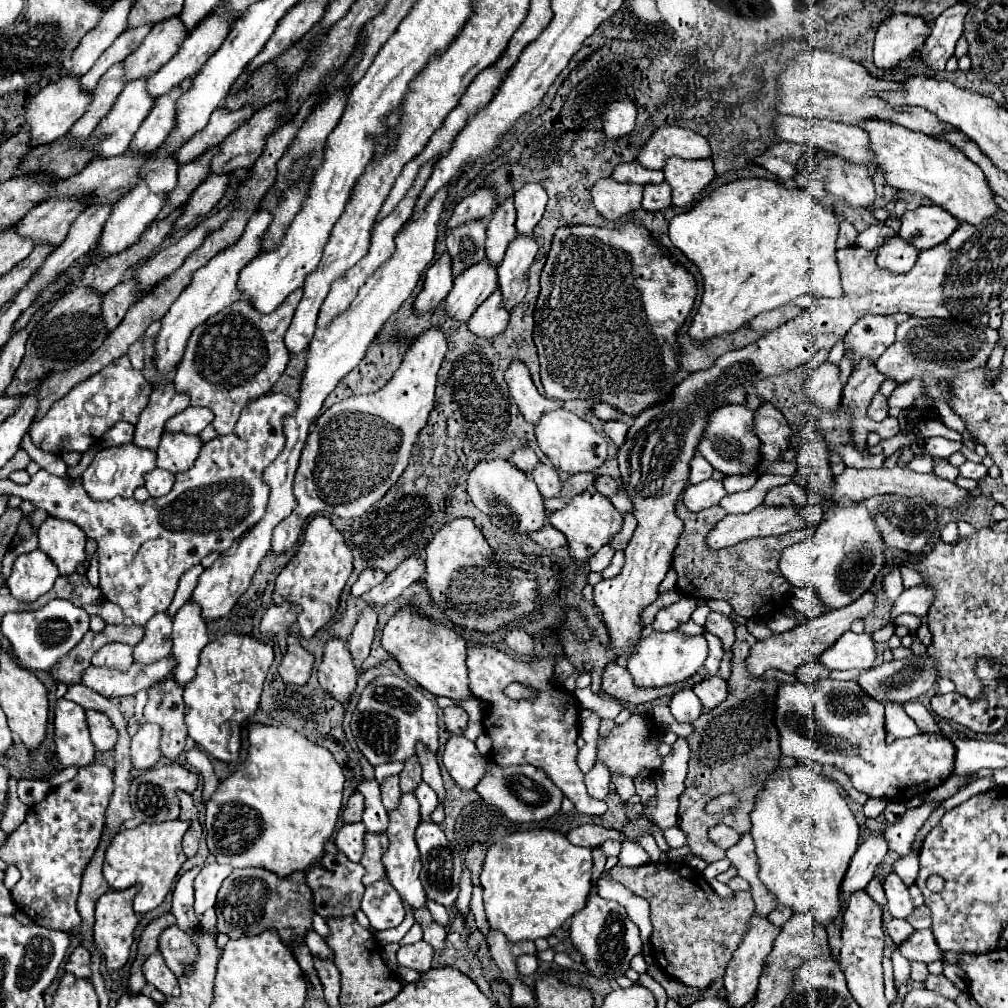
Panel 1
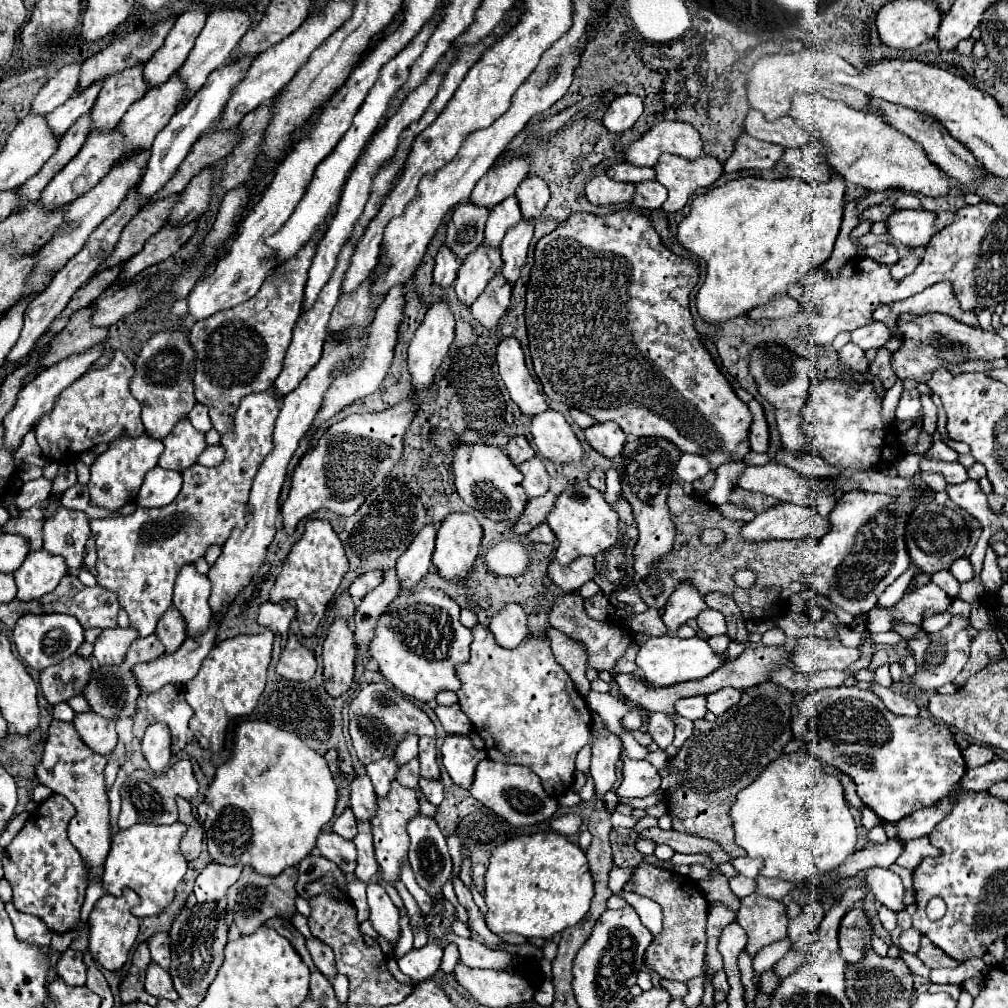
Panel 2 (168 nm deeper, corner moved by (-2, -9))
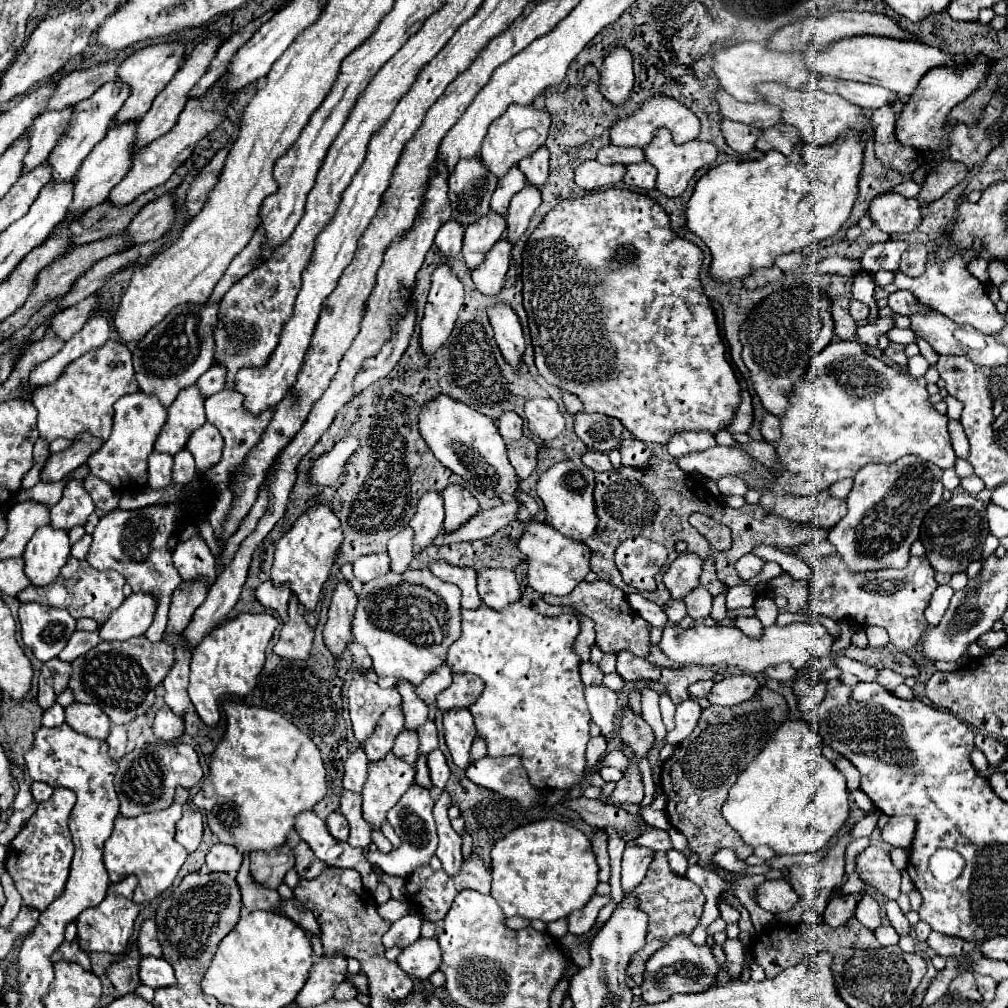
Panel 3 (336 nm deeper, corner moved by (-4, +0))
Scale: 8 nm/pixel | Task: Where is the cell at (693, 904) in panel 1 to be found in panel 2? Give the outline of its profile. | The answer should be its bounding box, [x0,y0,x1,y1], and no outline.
[623,863,709,983]

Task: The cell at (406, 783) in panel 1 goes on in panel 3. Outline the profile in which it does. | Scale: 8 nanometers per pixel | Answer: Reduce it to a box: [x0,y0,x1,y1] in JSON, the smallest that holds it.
[393,728,419,766]

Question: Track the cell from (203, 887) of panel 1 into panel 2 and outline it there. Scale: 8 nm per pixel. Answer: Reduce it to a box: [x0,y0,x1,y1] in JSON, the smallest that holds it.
[195,863,243,903]

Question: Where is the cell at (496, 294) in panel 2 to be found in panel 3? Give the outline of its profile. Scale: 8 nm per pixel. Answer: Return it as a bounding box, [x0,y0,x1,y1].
[471,238,511,296]

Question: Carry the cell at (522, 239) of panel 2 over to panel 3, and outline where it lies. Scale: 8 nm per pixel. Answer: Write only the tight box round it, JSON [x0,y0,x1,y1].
[507,184,541,244]

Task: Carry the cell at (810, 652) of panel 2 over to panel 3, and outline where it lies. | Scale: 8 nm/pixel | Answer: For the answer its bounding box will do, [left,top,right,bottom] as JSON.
[659,622,831,674]

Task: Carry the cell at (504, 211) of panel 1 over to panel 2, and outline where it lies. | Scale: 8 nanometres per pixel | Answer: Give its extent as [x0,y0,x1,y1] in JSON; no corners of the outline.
[485,197,521,249]

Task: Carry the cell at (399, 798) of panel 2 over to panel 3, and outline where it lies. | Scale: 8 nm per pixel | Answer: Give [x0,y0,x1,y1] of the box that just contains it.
[363,752,415,828]

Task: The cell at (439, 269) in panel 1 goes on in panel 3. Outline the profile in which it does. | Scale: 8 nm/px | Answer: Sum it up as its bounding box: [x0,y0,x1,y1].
[435,220,465,256]

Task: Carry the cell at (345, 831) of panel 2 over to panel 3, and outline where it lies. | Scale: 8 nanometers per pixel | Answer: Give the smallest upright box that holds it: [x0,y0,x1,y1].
[325,812,349,842]

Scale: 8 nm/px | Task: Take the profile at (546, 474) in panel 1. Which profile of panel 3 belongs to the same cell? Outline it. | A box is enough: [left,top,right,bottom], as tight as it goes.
[507,436,537,478]

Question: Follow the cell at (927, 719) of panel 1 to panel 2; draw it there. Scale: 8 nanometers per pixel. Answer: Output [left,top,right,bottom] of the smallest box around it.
[873,681,919,717]

